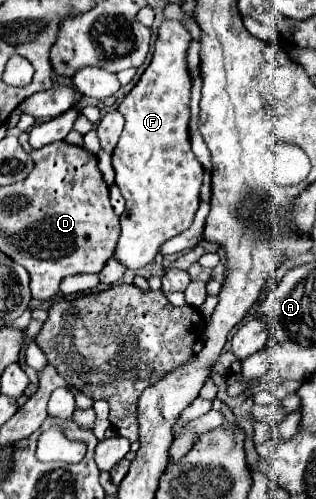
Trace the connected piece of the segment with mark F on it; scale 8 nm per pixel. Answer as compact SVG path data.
M164 20L158 28L150 66L118 106L126 124L120 142L112 152L112 166L116 172L116 184L126 198L126 210L120 216L122 232L114 250L114 260L126 270L138 270L154 262L160 246L172 236L188 230L198 210L204 168L196 160L188 138L188 46L190 34L186 28L180 22Z

